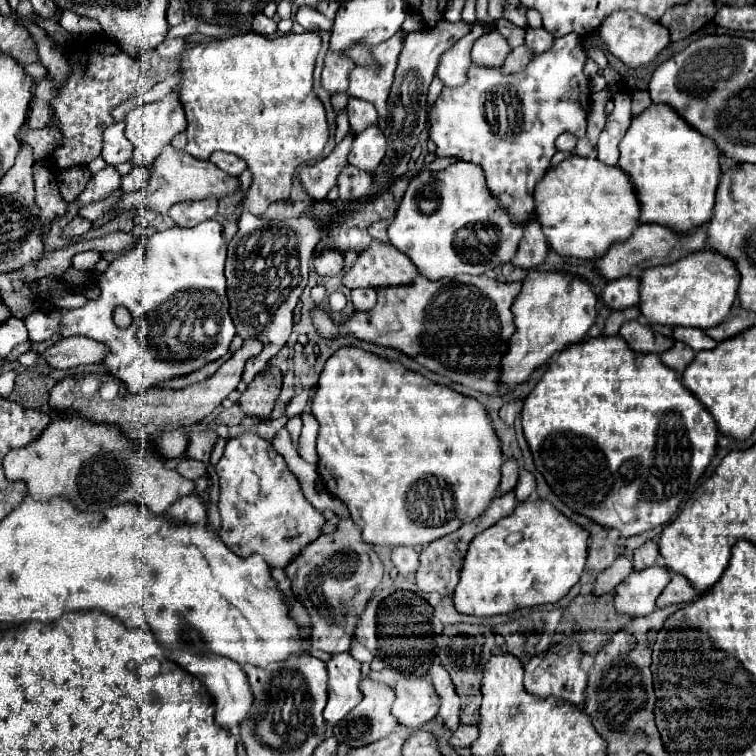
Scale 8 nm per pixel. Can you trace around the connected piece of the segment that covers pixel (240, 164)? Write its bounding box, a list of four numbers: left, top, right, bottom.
[209,153,247,175]

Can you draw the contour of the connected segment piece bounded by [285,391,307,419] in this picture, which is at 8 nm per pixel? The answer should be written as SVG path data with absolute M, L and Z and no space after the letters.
M305 391L305 395L303 395L303 397L301 397L301 395L297 395L297 397L293 397L293 399L287 403L287 407L285 407L287 417L291 419L291 417L301 415L301 413L303 413L303 409L305 409L305 405L307 405L307 391Z

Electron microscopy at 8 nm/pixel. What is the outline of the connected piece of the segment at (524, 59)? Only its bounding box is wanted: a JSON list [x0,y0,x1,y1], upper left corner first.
[501,45,533,73]

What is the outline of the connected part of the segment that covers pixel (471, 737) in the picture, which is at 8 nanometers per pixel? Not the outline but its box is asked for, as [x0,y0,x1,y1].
[451,725,479,749]

